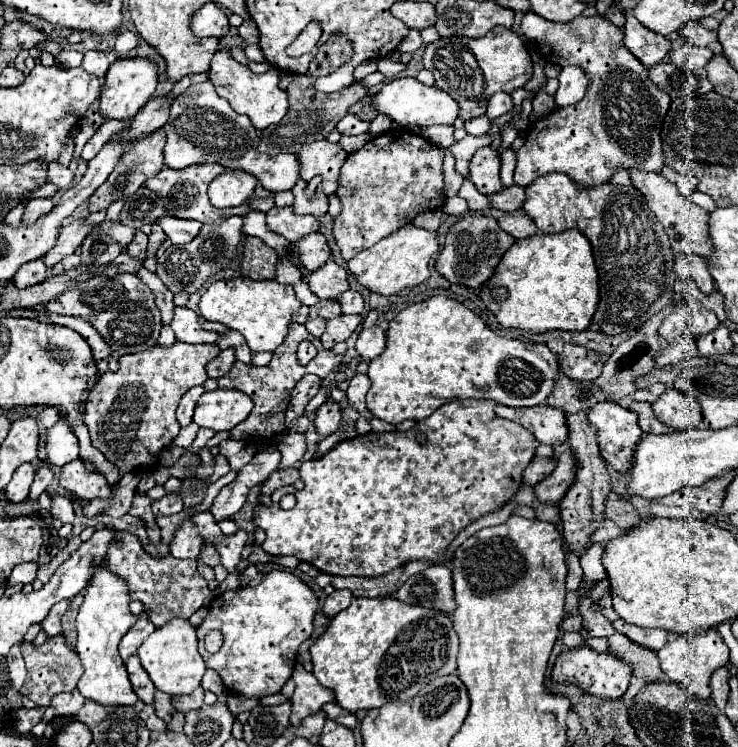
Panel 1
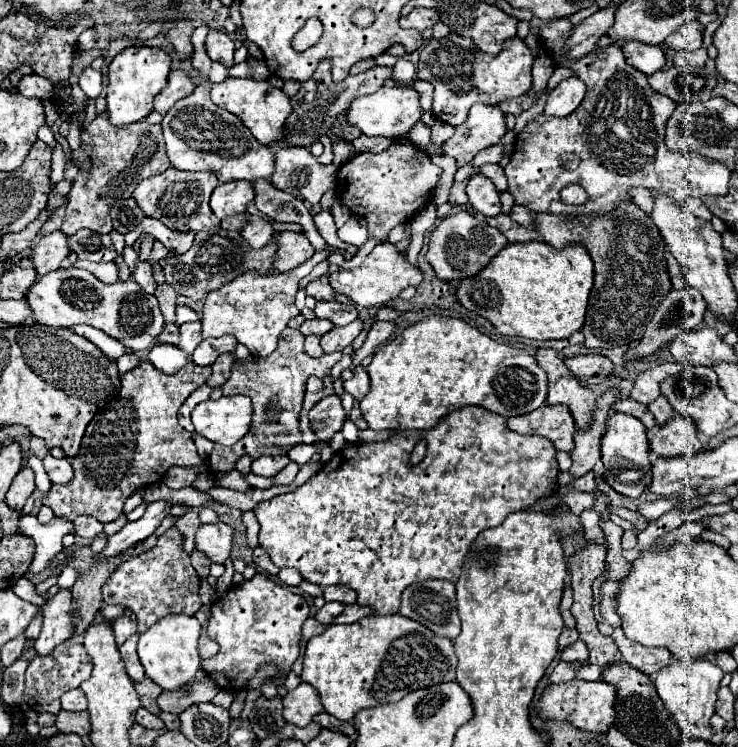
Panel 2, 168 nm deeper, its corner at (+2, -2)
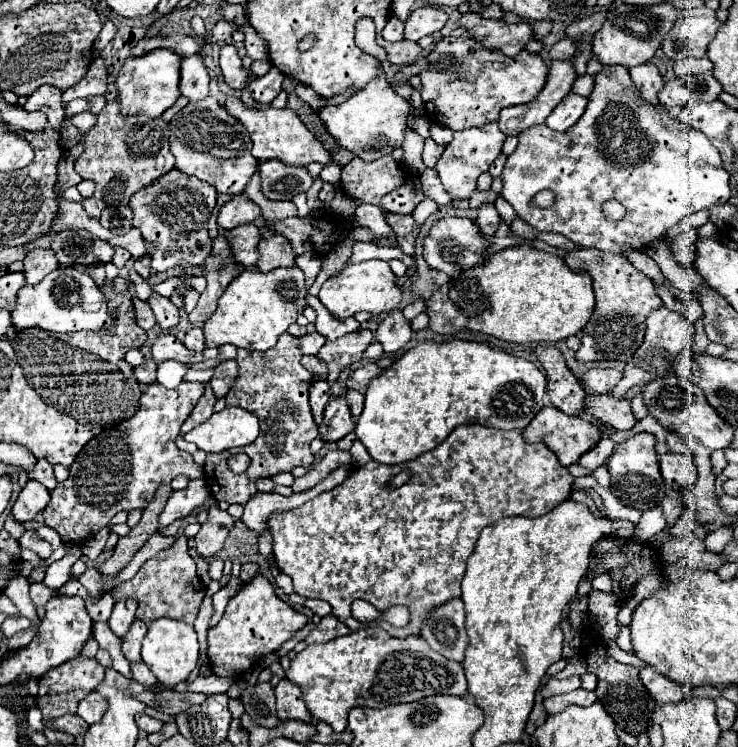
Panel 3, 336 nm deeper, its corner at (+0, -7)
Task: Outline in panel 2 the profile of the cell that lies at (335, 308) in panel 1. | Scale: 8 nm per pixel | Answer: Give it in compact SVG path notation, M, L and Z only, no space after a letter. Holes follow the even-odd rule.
M312 319L312 321L304 321L298 331L306 337L306 335L324 335L328 333L328 329L332 329L332 323L324 319Z

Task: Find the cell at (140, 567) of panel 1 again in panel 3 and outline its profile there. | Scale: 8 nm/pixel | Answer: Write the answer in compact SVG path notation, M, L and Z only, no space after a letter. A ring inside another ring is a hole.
M184 534L178 536L176 542L168 548L168 558L154 556L154 558L146 560L132 580L122 582L122 584L114 586L114 590L112 590L112 598L116 602L124 600L124 598L132 598L138 602L136 620L144 622L146 626L150 626L154 620L164 618L164 616L192 624L198 616L198 608L202 604L204 594L206 594L206 590L196 574L196 564L192 560L192 556L188 554Z

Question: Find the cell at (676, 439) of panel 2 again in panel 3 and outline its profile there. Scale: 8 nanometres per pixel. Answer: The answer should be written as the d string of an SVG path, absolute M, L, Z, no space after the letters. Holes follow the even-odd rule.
M666 452L660 456L660 472L666 484L672 488L694 486L696 484L696 466L686 454Z

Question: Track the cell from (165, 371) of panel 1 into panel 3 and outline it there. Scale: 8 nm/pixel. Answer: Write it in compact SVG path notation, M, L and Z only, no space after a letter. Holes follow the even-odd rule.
M158 382L146 384L146 390L138 400L138 412L130 420L122 420L112 428L106 428L106 432L90 440L86 448L76 456L74 464L70 466L70 476L52 490L50 504L44 510L44 522L52 526L64 542L80 544L92 538L102 526L110 524L112 516L116 516L120 510L130 512L134 508L146 508L160 484L170 484L178 474L184 474L190 480L202 476L202 468L192 460L192 454L180 450L174 442L180 432L180 424L190 416L194 404L202 398L202 392L202 382L182 382L174 390L164 388Z

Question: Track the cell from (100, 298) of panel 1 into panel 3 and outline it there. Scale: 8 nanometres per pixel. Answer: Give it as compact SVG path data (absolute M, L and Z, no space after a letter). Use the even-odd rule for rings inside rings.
M56 268L40 284L24 286L18 292L18 304L12 310L12 324L18 330L42 328L50 332L112 332L116 328L116 314L108 310L108 300L100 286L82 270Z

